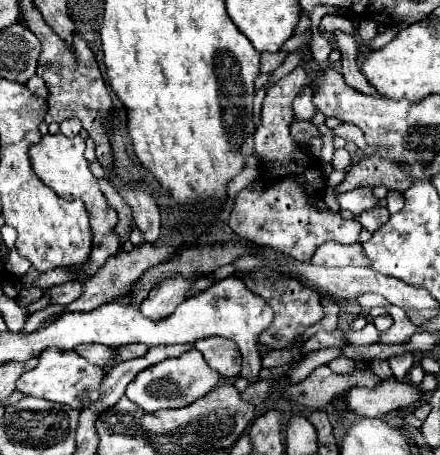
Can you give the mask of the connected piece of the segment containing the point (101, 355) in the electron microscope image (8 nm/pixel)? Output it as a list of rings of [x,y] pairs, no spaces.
[[[91,345],[91,347],[75,347],[75,353],[83,355],[83,359],[87,359],[93,365],[101,365],[101,367],[113,367],[119,363],[119,359],[115,357],[115,353],[111,351],[111,347],[103,347],[103,345]]]

